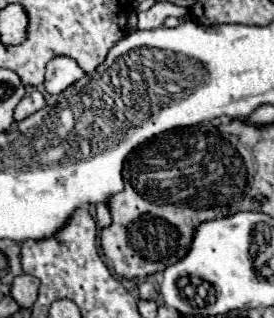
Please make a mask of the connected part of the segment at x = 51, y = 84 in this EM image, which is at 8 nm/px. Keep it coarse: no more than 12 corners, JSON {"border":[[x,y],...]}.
{"border":[[53,58],[45,72],[45,90],[59,94],[85,72],[71,58]]}

